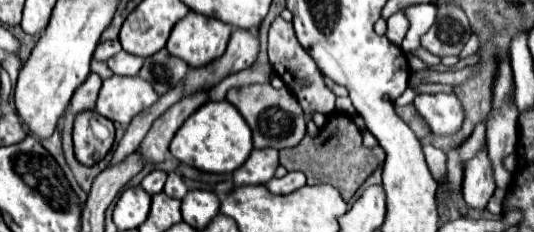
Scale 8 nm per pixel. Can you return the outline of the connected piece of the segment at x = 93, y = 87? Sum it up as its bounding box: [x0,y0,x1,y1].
[70,73,102,115]

